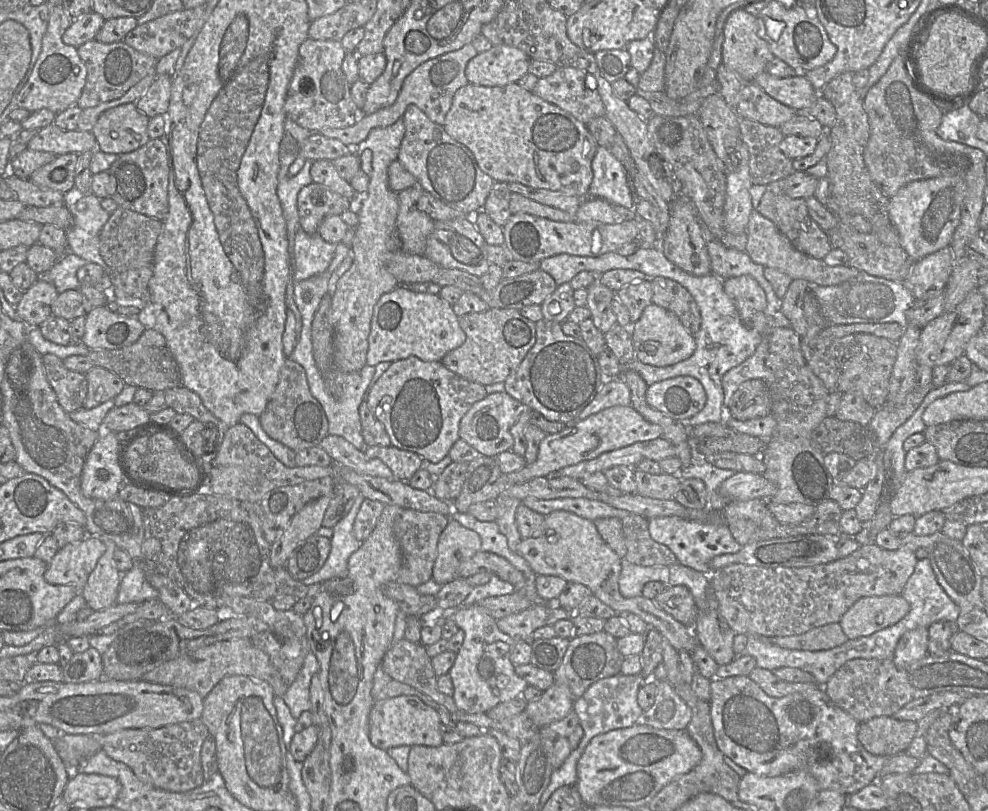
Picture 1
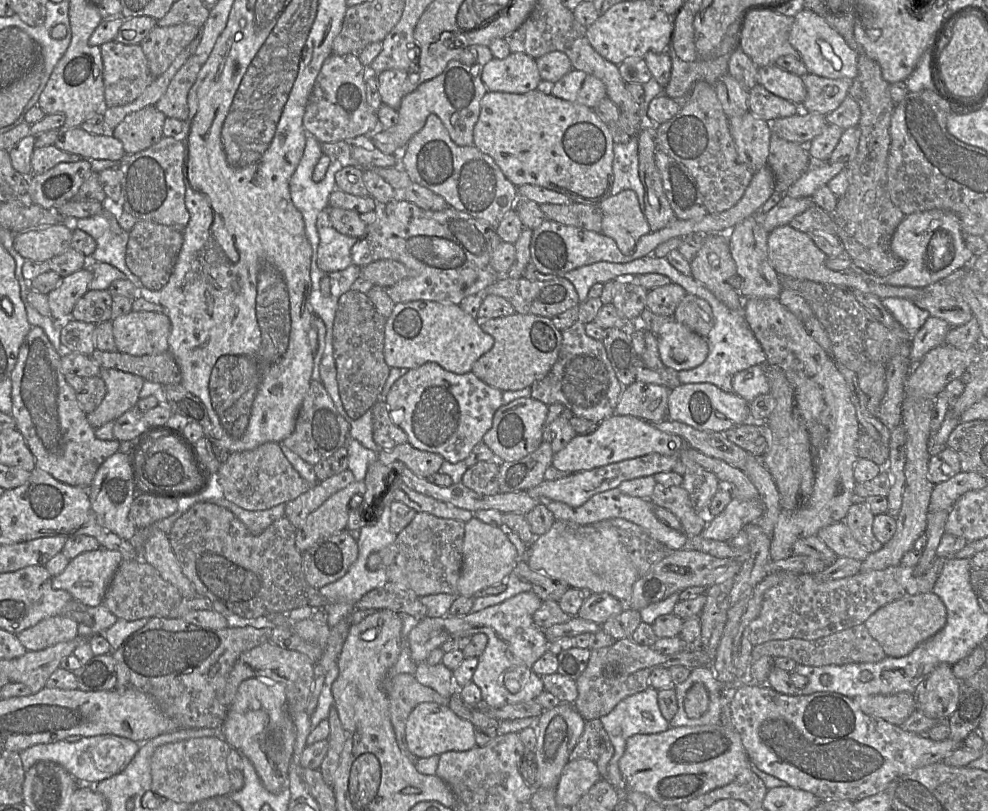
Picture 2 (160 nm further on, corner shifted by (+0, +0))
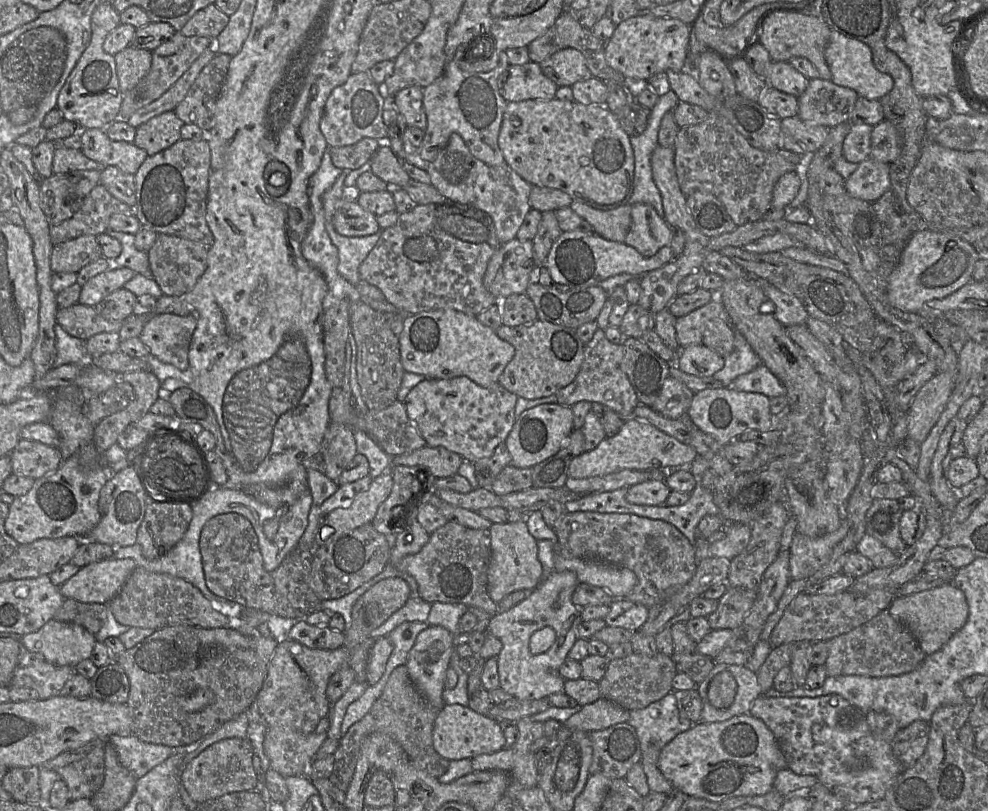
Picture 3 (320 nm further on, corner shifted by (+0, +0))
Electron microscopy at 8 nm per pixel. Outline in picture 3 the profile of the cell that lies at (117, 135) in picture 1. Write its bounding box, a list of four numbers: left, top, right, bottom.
[133,111,184,155]

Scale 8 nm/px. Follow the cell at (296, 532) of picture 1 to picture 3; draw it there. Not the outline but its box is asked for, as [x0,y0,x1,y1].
[316,472,393,545]

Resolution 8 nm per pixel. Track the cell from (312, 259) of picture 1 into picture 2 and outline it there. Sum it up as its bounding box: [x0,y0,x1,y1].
[317,209,357,272]

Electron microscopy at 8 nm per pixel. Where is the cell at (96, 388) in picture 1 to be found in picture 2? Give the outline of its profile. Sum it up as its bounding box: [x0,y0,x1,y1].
[87,369,145,428]

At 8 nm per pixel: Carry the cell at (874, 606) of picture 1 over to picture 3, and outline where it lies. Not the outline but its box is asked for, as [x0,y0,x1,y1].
[886,583,969,655]

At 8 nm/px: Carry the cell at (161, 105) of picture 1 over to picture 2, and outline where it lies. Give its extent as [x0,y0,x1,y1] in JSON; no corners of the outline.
[155,55,202,122]

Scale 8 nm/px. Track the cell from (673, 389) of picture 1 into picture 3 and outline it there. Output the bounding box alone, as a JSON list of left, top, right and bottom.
[686,387,775,447]

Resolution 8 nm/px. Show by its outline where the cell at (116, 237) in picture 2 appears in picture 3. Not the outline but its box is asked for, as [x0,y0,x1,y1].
[106,229,151,277]

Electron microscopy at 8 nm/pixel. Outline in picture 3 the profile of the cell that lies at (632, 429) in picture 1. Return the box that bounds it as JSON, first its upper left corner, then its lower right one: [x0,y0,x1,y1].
[569,417,697,479]

